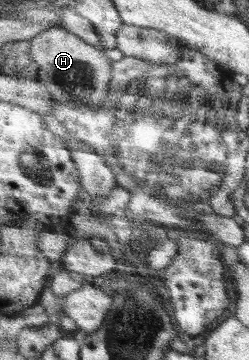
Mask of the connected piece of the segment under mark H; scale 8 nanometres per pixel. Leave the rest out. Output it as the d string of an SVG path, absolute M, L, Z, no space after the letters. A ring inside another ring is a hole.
M66 26L53 27L31 39L31 57L40 66L38 79L52 95L75 108L101 108L111 92L115 78L114 63L101 47L95 47Z

